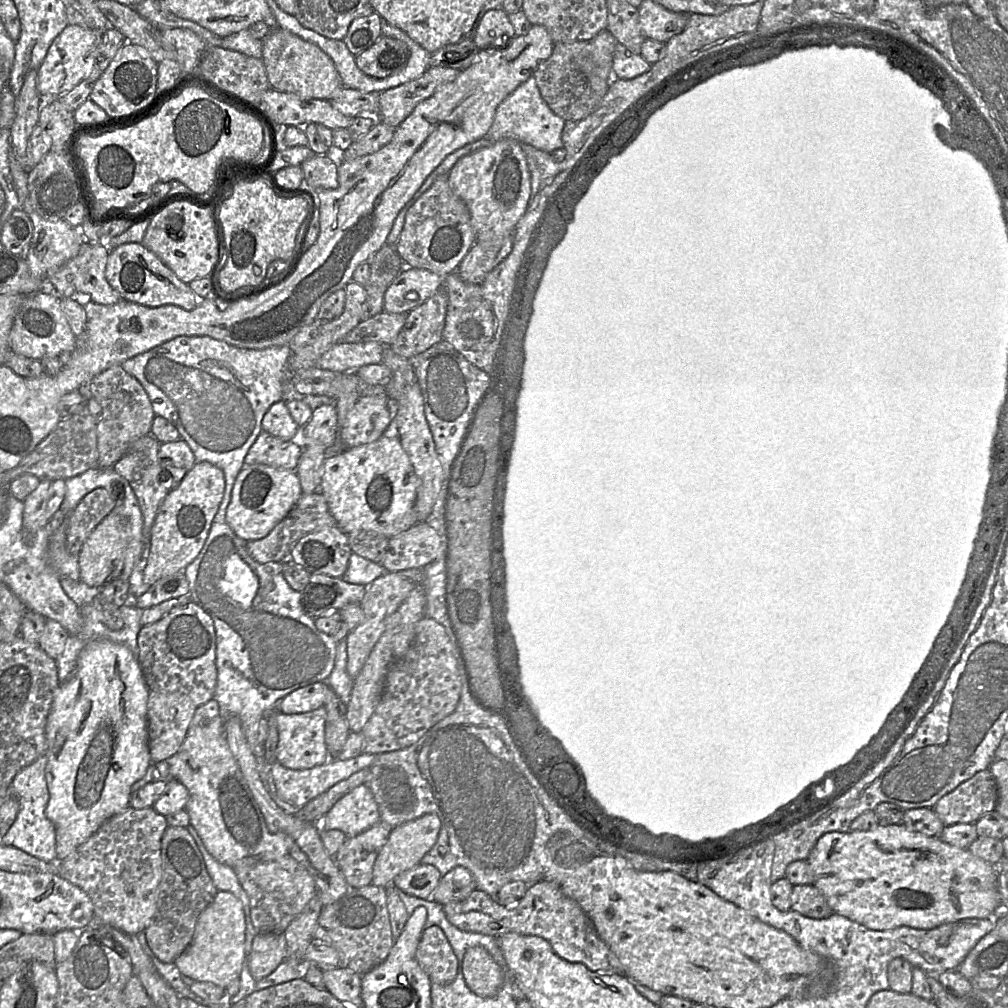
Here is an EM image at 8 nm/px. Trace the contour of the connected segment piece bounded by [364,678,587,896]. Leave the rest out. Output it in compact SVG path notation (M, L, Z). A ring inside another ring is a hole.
M462 678L460 699L454 711L435 724L419 741L406 748L376 754L369 767L370 778L364 783L369 786L378 804L380 821L387 823L393 829L407 821L414 820L426 814L436 814L441 820L441 828L434 846L422 858L422 863L436 867L441 875L451 871L454 867L462 866L472 875L476 889L495 896L499 889L510 881L522 881L534 884L544 875L546 854L545 847L550 838L559 832L569 832L577 837L583 837L586 831L579 827L545 792L538 780L531 773L524 762L521 753L514 744L504 720L496 713L480 706L469 692L467 678Z

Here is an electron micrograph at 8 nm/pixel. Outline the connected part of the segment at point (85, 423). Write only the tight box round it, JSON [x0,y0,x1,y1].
[4,405,98,483]

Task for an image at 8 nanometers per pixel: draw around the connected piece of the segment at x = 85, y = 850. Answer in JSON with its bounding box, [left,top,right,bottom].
[58,806,168,934]

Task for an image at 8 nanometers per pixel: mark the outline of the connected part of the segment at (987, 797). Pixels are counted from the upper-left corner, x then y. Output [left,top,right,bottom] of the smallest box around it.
[933,768,997,826]

